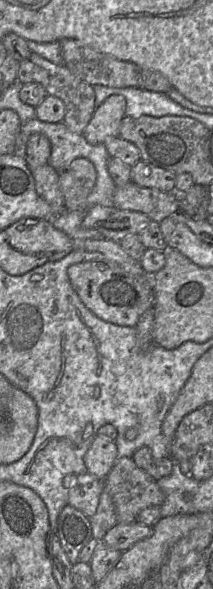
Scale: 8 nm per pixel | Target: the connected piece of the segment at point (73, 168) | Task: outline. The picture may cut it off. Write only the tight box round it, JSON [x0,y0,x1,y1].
[58,158,96,211]

